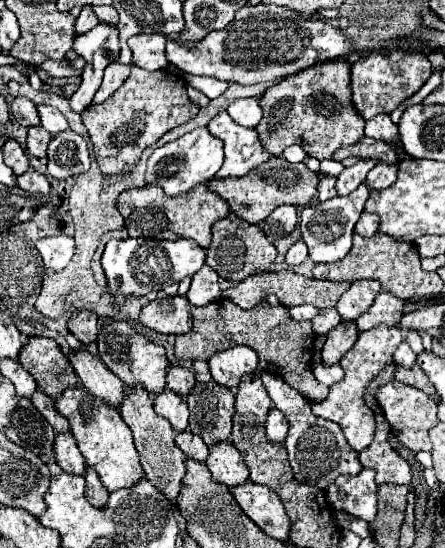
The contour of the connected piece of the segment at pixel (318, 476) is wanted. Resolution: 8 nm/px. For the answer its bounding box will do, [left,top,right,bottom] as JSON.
[260,372,362,490]

